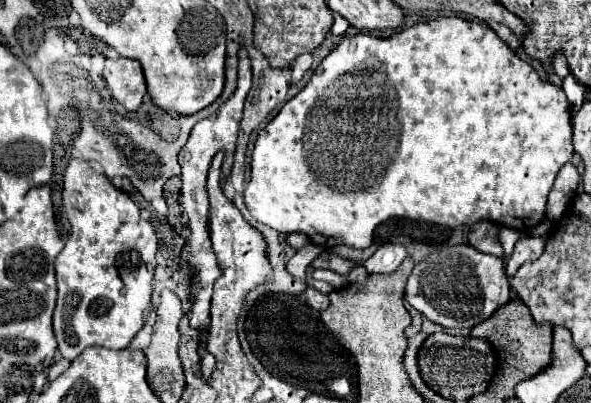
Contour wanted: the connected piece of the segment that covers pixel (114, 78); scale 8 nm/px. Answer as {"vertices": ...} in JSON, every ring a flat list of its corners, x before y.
{"vertices":[[117,57,117,59,105,59,103,79,107,81,113,97,127,109,135,111,147,93,145,77,141,63,129,57]]}

